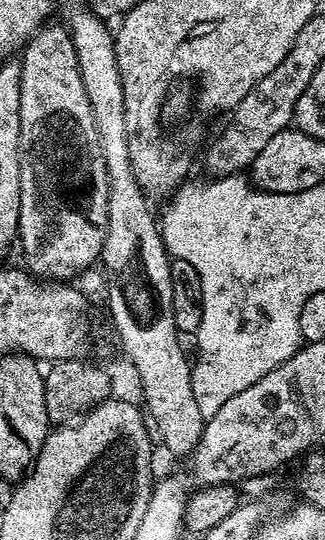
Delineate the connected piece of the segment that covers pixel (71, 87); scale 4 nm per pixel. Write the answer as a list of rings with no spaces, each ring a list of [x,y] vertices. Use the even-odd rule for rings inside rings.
[[[46,22],[26,42],[21,51],[22,63],[21,81],[21,139],[19,140],[19,162],[21,163],[21,217],[18,220],[19,247],[23,249],[24,266],[32,276],[40,280],[50,280],[55,283],[72,280],[73,276],[85,270],[102,256],[105,235],[108,233],[108,169],[105,167],[104,152],[101,151],[100,136],[97,135],[96,120],[93,119],[92,107],[85,92],[84,80],[81,79],[78,57],[76,55],[71,34],[64,24]]]

